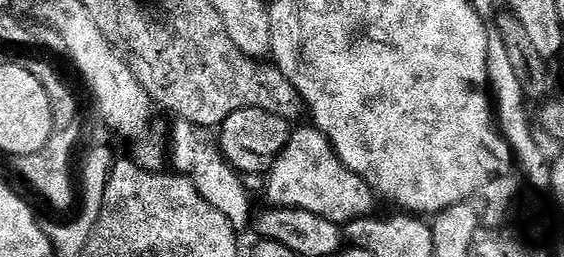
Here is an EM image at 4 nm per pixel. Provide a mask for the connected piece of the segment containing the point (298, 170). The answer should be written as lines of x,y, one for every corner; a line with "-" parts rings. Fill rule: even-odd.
308,127
293,130
296,139
288,136
292,147
285,144
288,151
281,148
280,154
267,168
266,177
272,180
272,187
276,187
276,171
280,171
280,195
271,195
267,202
273,208
293,207
296,210
308,210
337,225
348,225
359,220
361,216
371,216
374,211
372,188
365,186
364,182
336,156
331,143
324,138
321,130

